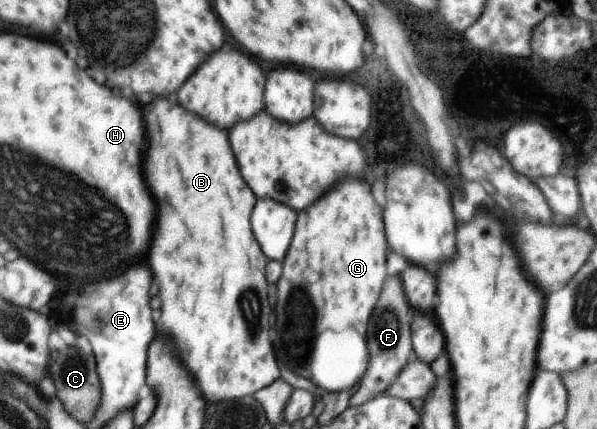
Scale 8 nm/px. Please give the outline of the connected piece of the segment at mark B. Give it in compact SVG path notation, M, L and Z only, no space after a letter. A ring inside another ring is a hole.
M153 96L153 100L143 106L141 114L147 136L141 166L145 172L145 184L149 184L157 204L153 244L149 246L149 264L153 264L153 272L157 272L157 290L161 298L161 318L157 318L155 328L177 332L181 352L185 352L185 364L189 364L193 376L201 380L205 400L209 400L211 406L221 400L253 395L279 378L274 350L271 350L267 338L271 312L267 304L267 282L263 276L267 260L249 226L249 212L255 204L255 196L239 176L225 130L207 124L177 104L167 104L167 98L163 96Z

